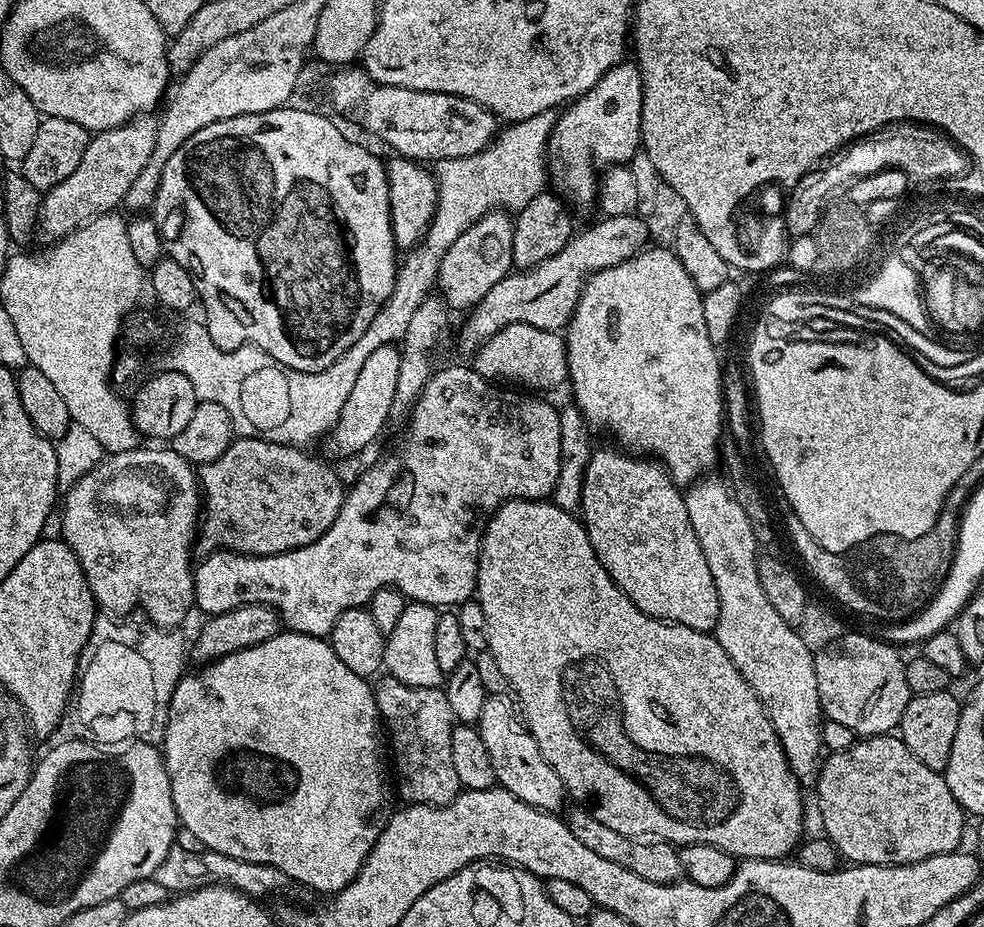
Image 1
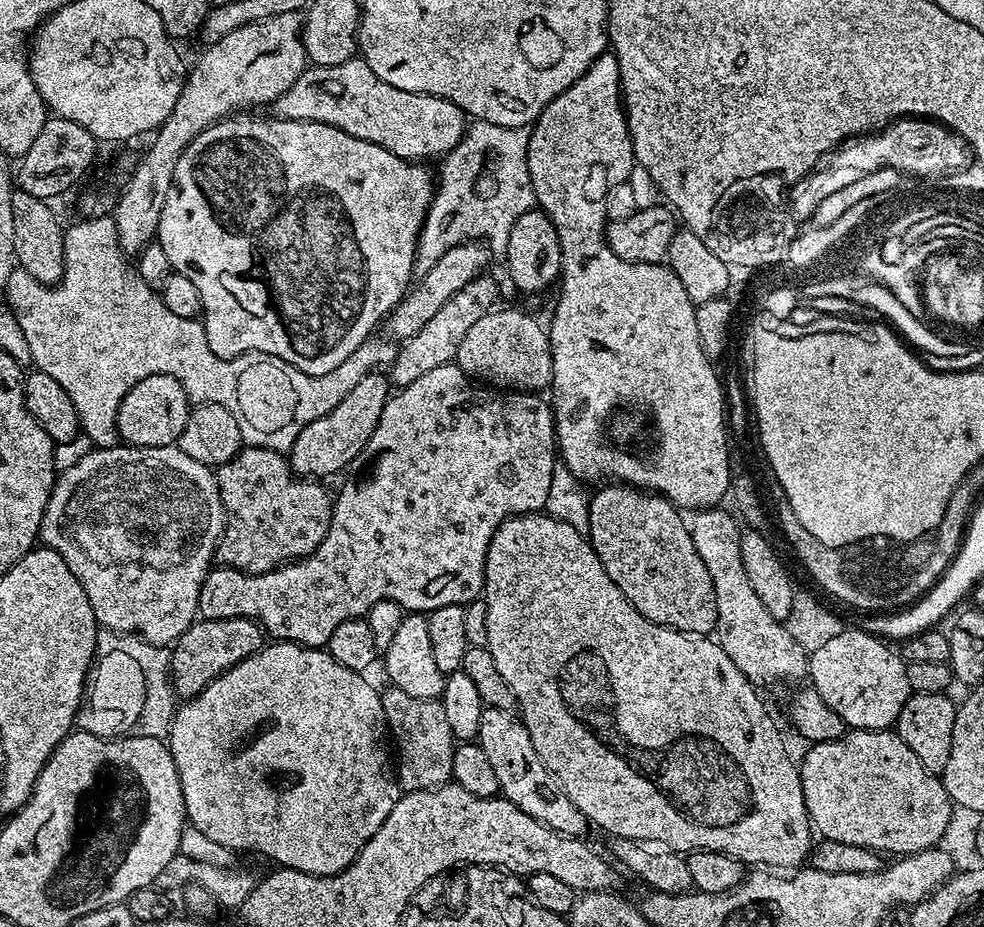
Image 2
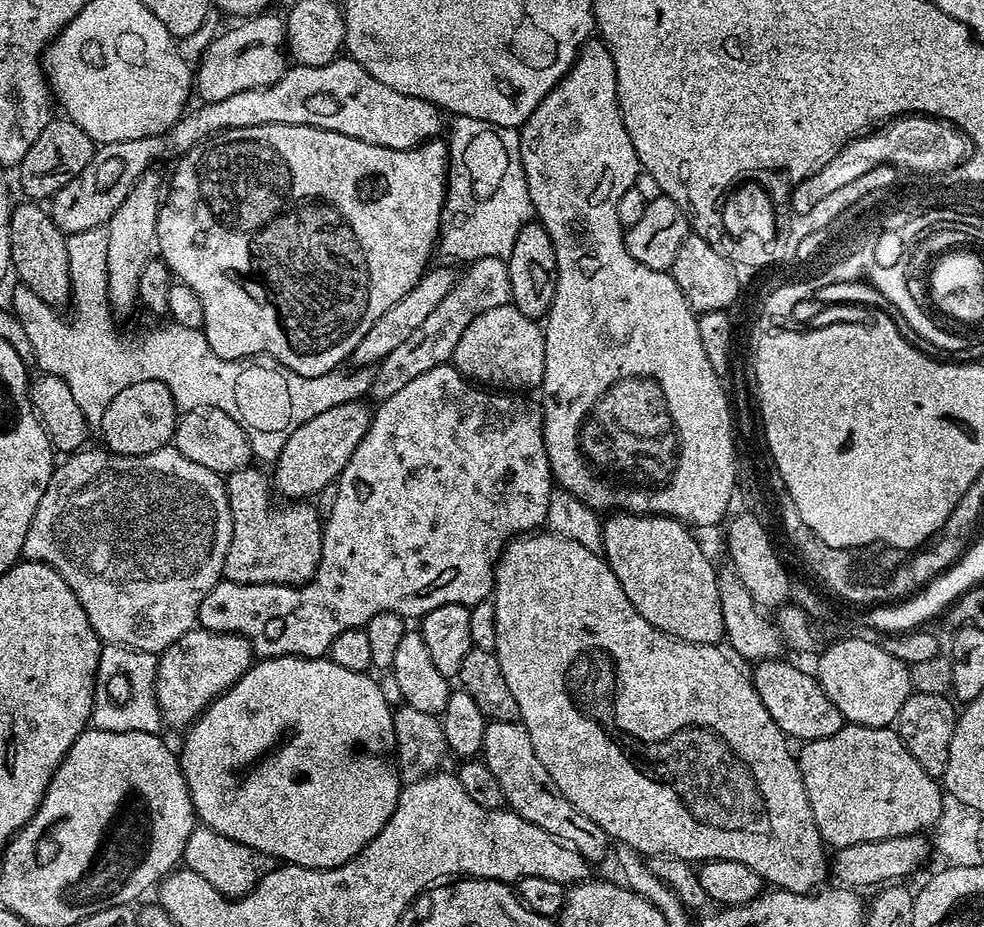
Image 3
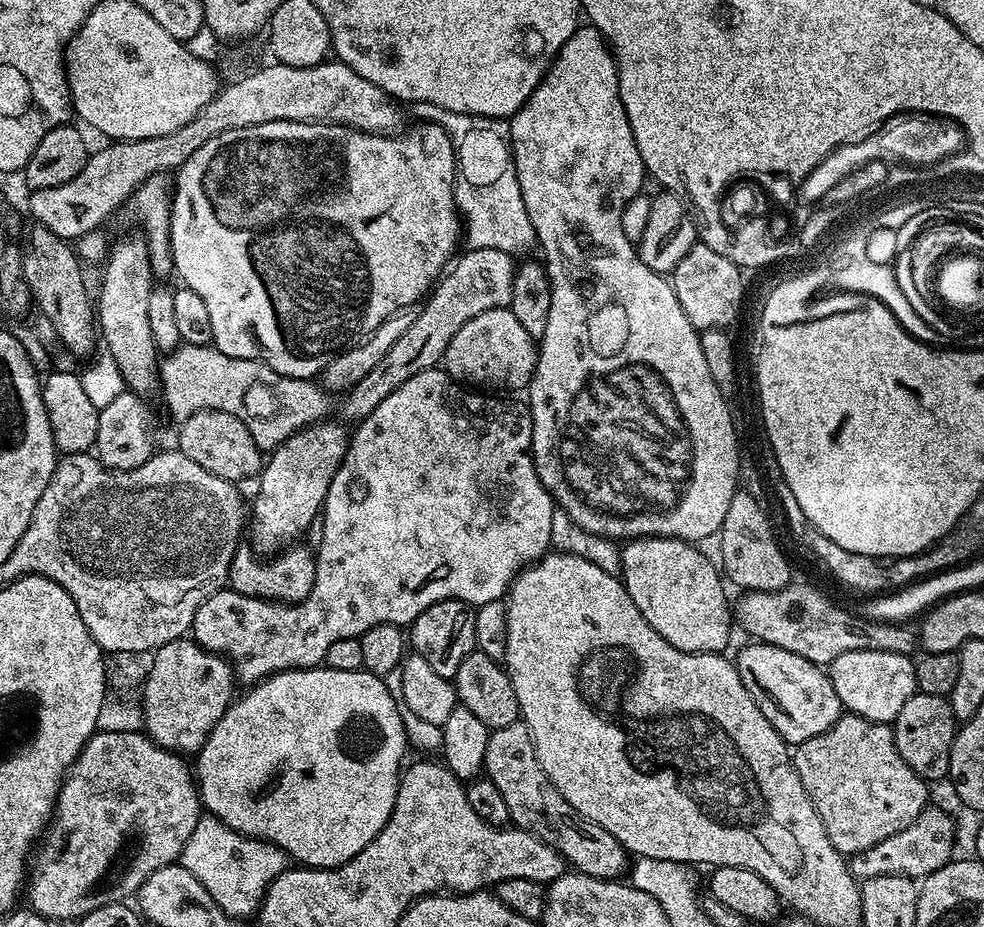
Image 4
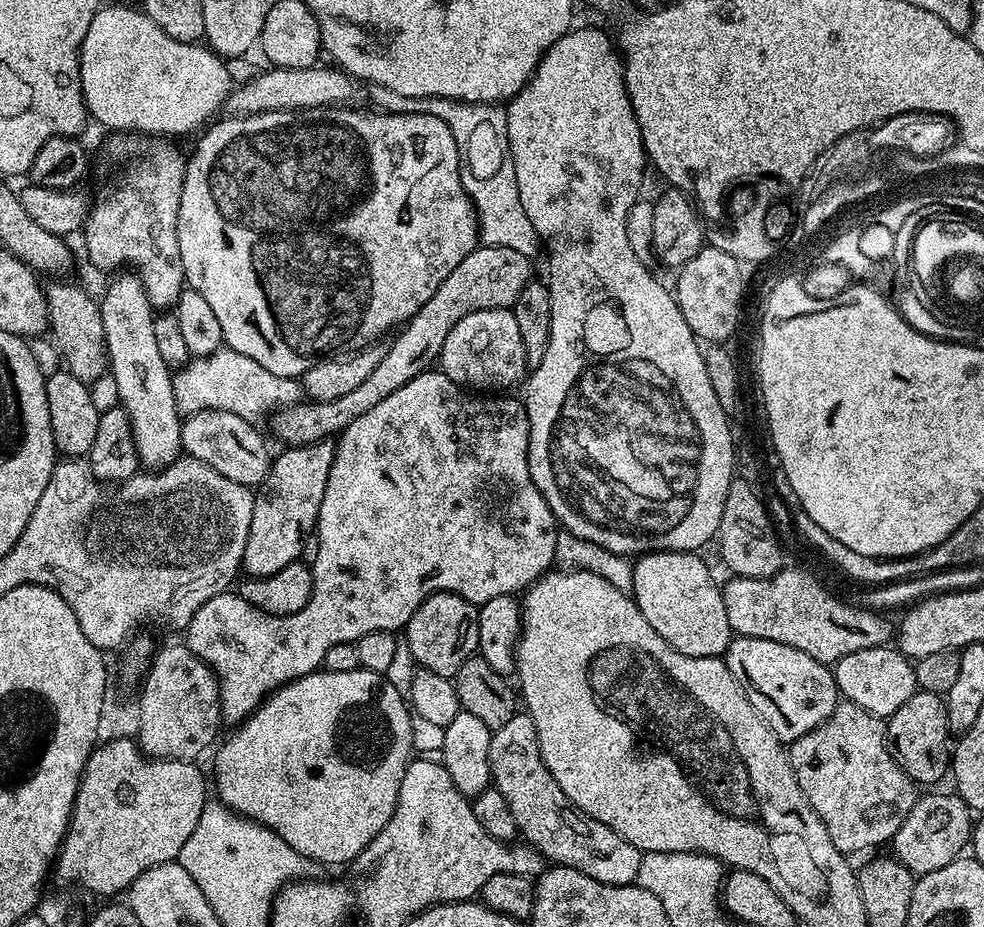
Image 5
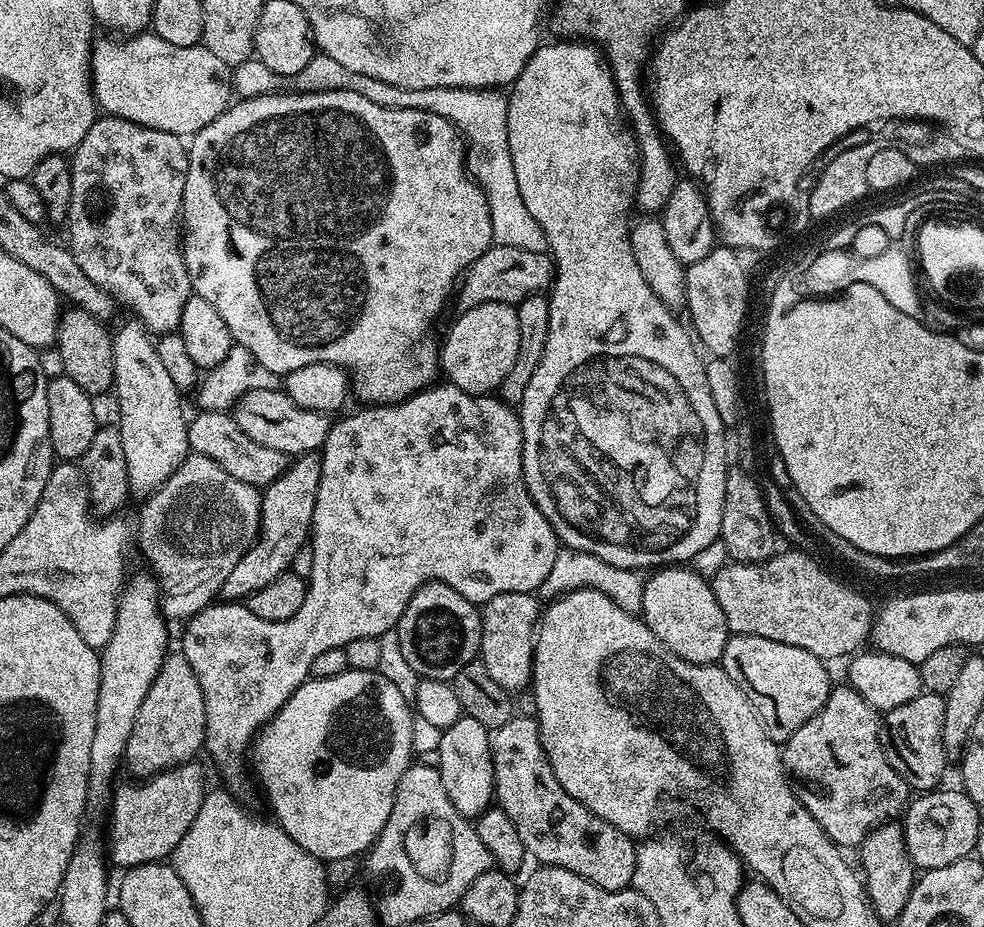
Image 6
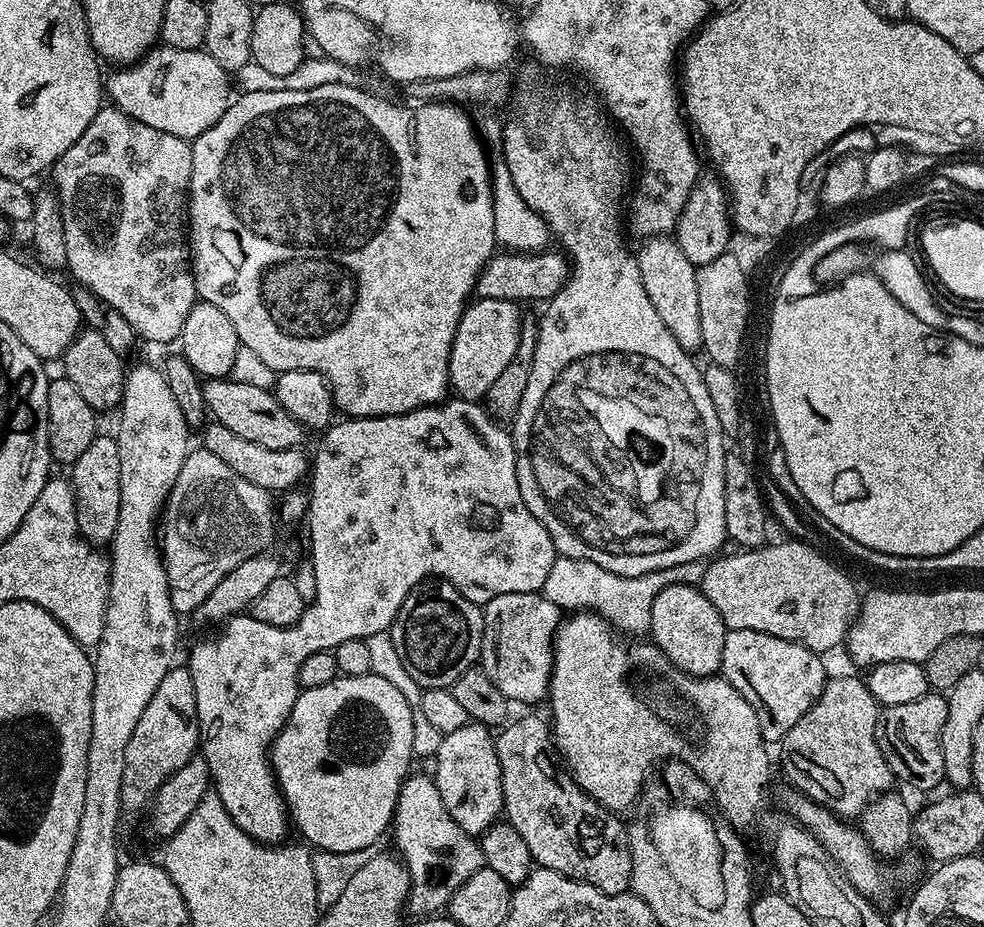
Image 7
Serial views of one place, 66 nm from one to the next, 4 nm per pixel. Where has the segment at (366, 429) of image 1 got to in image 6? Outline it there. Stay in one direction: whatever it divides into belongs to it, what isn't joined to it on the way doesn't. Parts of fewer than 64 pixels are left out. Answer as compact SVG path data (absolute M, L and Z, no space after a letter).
M316 454L295 457L289 463L288 468L274 482L270 482L267 488L263 489L260 497L260 534L255 544L230 570L226 582L222 582L219 595L228 602L243 601L250 594L262 590L262 586L270 586L274 578L278 578L283 572L289 571L294 562L294 556L306 543L309 543L312 530L312 519L314 518L314 502L318 502L318 482L322 482L322 466L320 457Z

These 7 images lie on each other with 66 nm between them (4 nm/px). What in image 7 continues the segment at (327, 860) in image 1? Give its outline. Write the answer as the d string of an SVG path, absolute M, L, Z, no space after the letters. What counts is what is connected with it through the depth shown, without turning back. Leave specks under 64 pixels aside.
M373 674L366 676L341 676L326 682L326 686L314 686L301 691L300 697L294 702L294 710L290 710L290 718L284 723L284 728L276 736L270 749L272 757L272 771L276 774L276 783L280 785L280 792L284 796L284 805L288 807L288 814L291 823L309 840L307 843L313 849L321 852L362 852L371 849L371 844L383 834L389 831L396 815L396 803L400 787L410 775L414 755L412 753L412 743L414 742L414 722L411 716L411 707L407 705L402 691Z

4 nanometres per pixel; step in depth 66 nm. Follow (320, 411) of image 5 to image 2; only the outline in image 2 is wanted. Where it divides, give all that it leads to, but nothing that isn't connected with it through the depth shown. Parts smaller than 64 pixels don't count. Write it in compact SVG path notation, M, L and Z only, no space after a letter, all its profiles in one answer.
M481 274L473 278L468 285L456 294L440 310L434 314L434 318L426 322L422 330L418 330L413 337L403 341L397 347L396 357L390 369L390 380L397 389L410 386L410 382L415 382L417 378L422 378L422 374L427 374L430 370L435 370L437 366L451 364L455 361L458 348L462 343L462 338L470 326L477 322L488 312L497 307L496 299L500 296L500 288L496 285L496 280L489 274Z

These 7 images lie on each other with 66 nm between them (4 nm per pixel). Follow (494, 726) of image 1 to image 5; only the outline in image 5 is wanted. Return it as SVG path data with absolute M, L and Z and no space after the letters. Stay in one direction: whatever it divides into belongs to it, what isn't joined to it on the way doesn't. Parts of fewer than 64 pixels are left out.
M518 714L514 718L510 718L510 722L506 722L506 726L493 731L488 747L488 765L492 771L491 783L506 797L506 802L514 814L517 833L531 847L535 848L545 861L561 868L573 868L586 874L586 878L594 878L598 882L610 886L636 884L641 852L634 846L630 846L630 842L626 842L626 838L622 838L614 830L610 830L610 826L602 826L602 822L598 822L594 818L590 818L590 814L578 810L578 806L574 806L570 802L570 798L566 798L566 794L562 794L558 782L554 782L550 770L546 770L546 766L542 762L534 722L527 714Z

